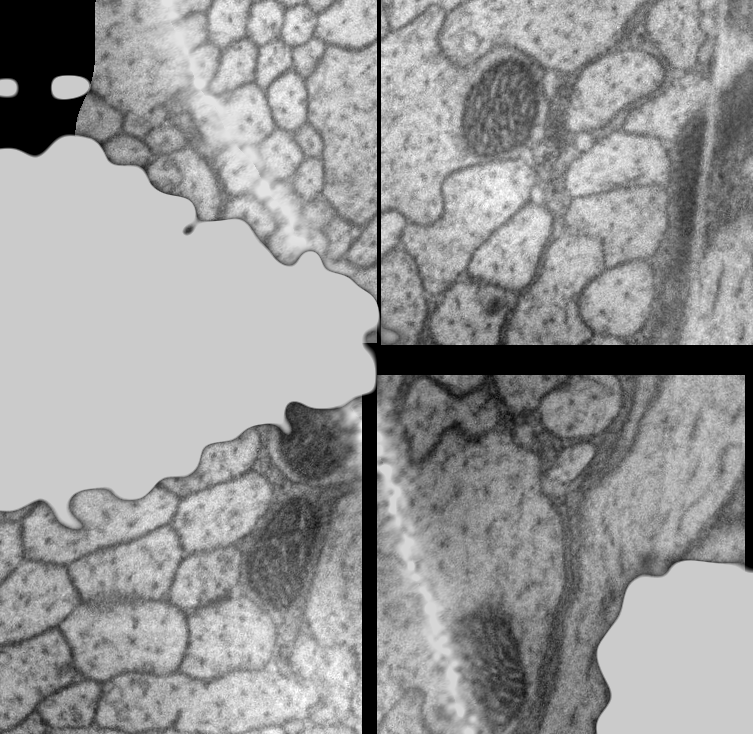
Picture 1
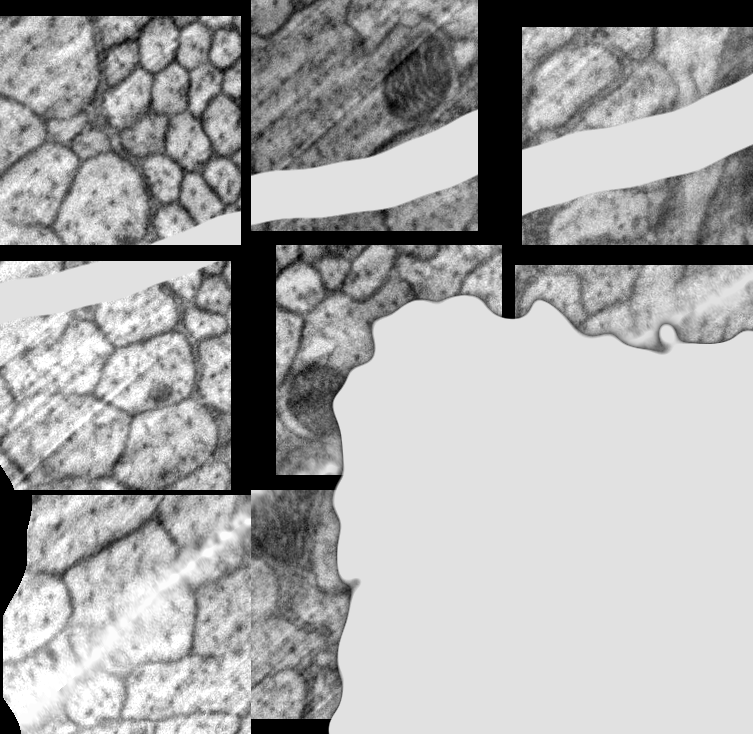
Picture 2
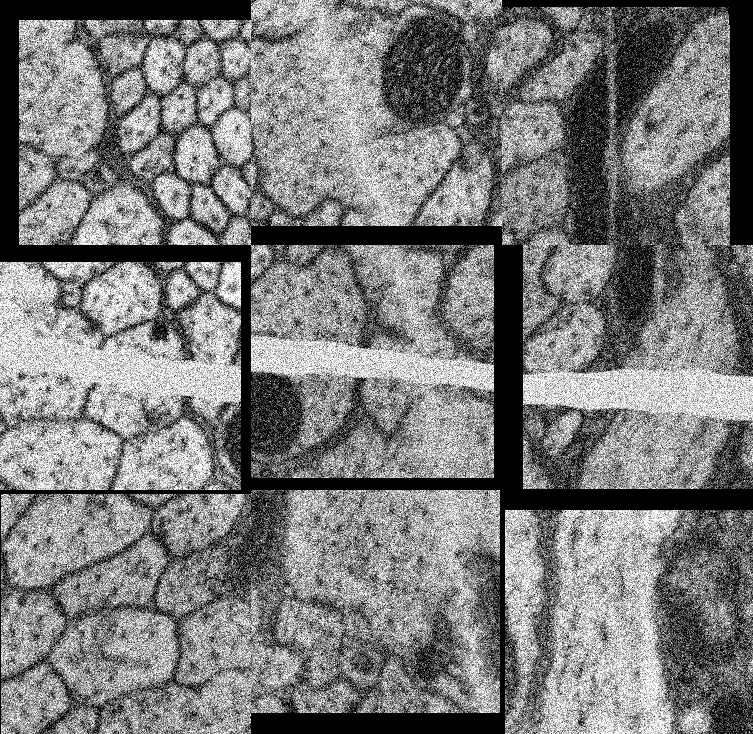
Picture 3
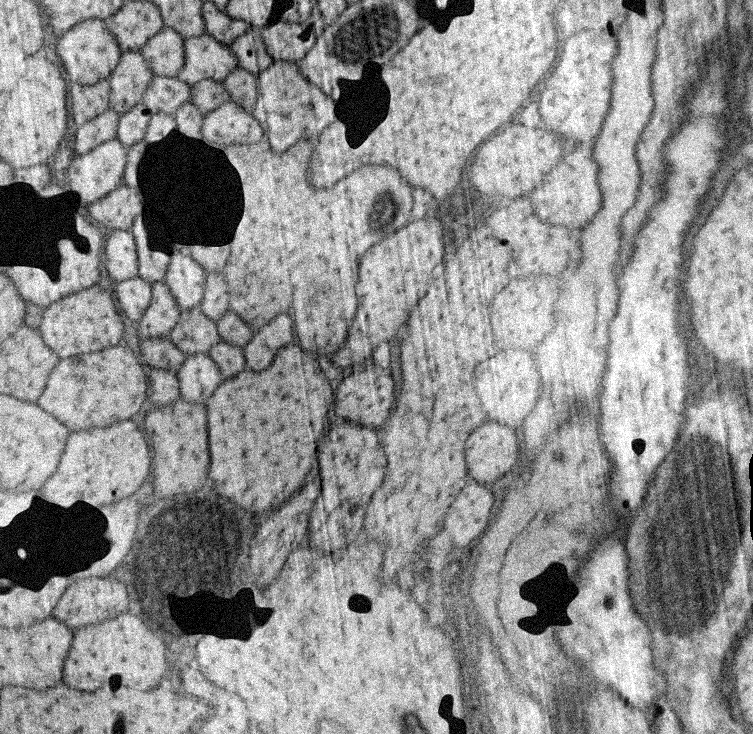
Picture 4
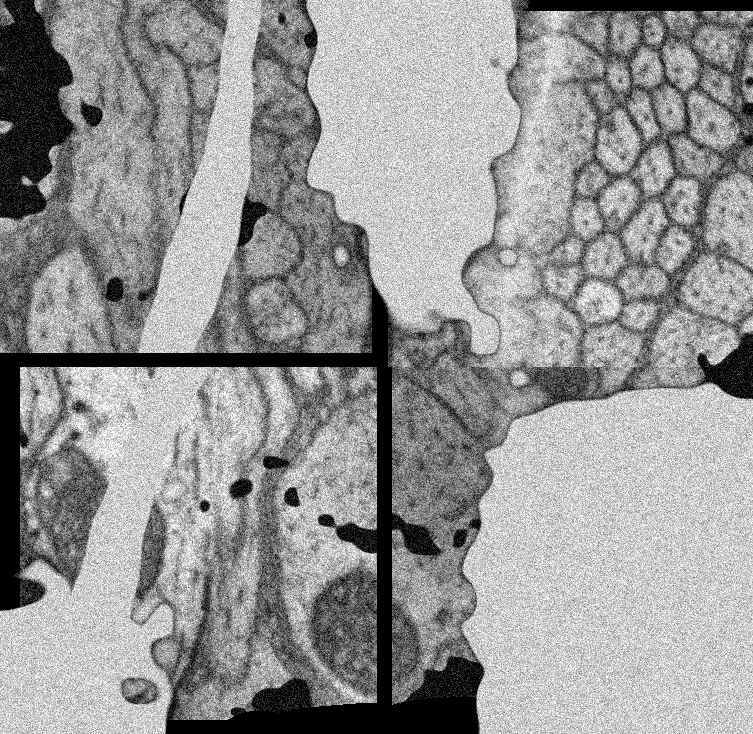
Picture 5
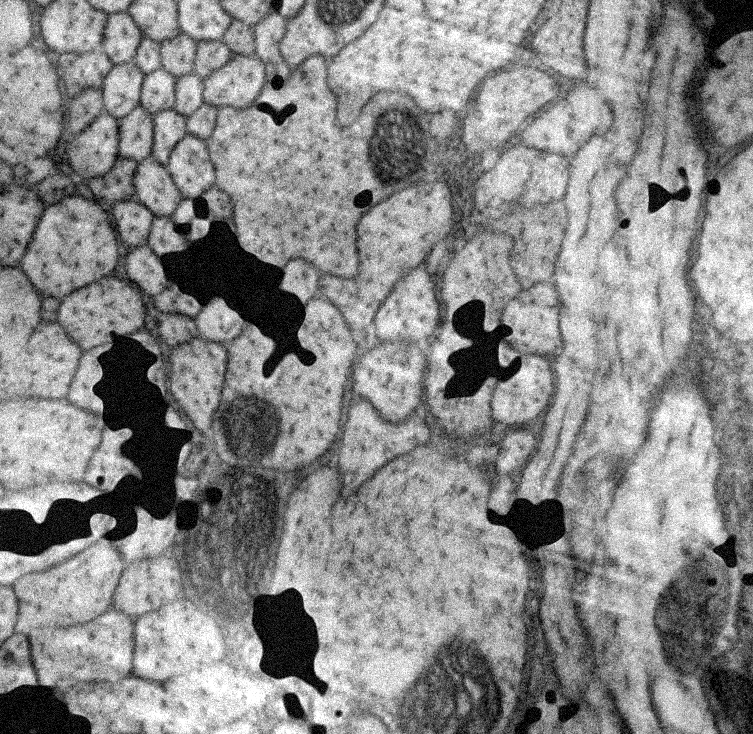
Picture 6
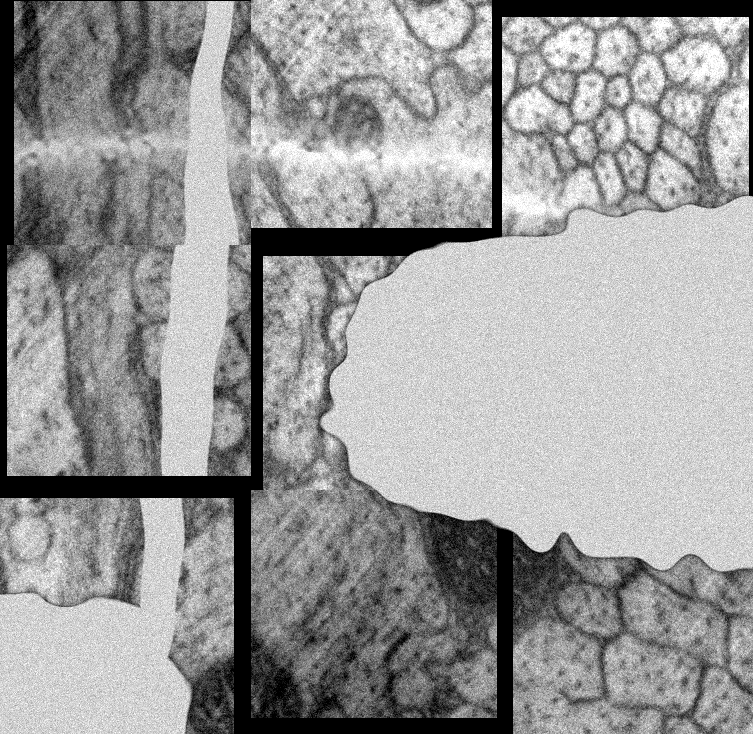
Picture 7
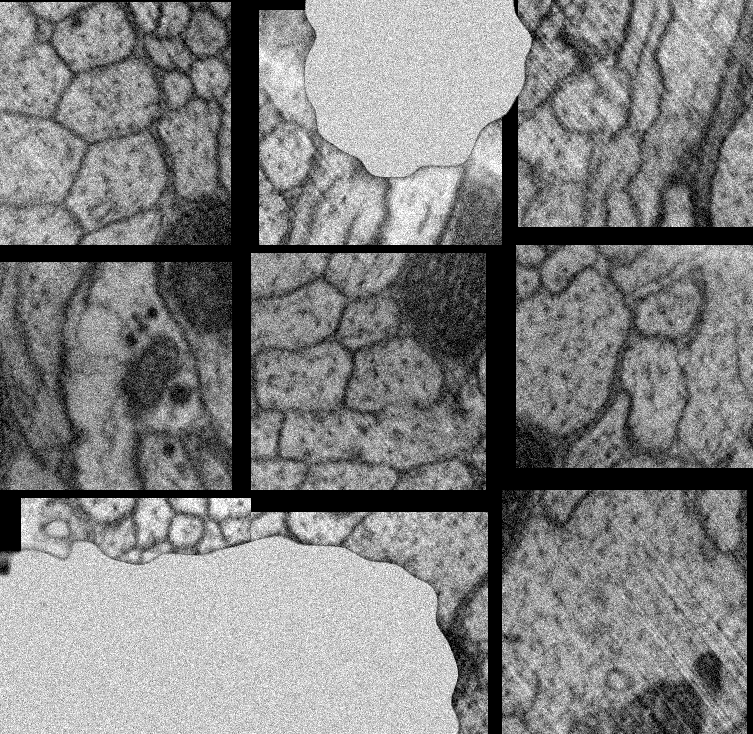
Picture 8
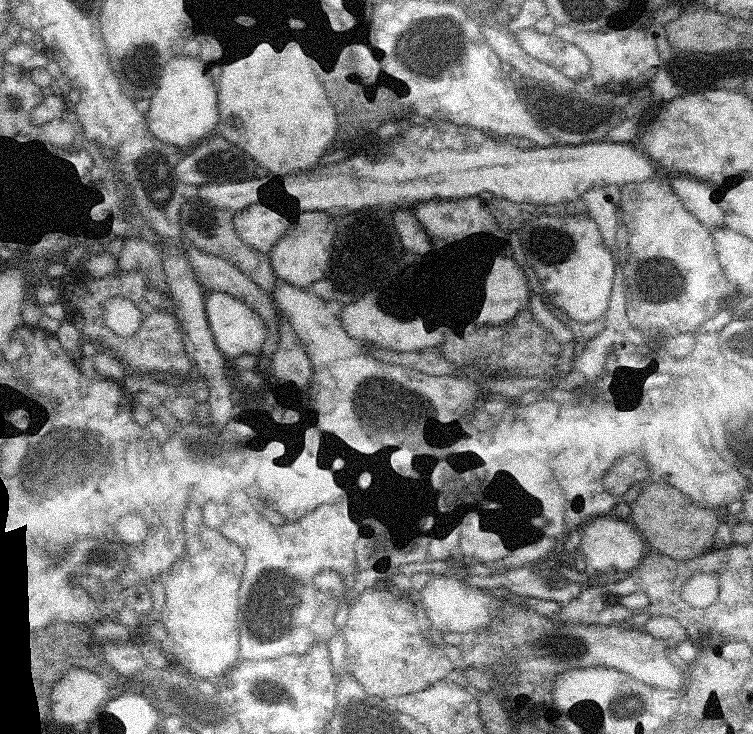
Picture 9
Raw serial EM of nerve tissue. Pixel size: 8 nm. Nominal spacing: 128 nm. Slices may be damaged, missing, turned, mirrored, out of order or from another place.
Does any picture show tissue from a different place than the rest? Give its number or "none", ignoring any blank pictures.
9

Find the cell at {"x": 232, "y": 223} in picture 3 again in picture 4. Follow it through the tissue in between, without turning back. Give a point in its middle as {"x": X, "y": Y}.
{"x": 193, "y": 334}

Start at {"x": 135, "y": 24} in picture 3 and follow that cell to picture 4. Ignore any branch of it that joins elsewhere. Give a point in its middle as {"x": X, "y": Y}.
{"x": 89, "y": 53}

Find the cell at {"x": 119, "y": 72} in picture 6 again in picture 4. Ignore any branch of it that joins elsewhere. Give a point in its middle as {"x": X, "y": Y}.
{"x": 132, "y": 126}

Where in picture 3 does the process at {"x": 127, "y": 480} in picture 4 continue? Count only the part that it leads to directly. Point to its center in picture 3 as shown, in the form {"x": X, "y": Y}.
{"x": 170, "y": 466}

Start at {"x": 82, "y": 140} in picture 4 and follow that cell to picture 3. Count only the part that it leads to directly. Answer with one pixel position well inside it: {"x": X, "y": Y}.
{"x": 128, "y": 89}

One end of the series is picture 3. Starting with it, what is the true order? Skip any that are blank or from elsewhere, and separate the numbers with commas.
3, 1, 2, 6, 5, 7, 8, 4

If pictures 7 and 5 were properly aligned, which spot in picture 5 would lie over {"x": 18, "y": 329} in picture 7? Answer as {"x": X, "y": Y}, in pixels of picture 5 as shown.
{"x": 63, "y": 292}

